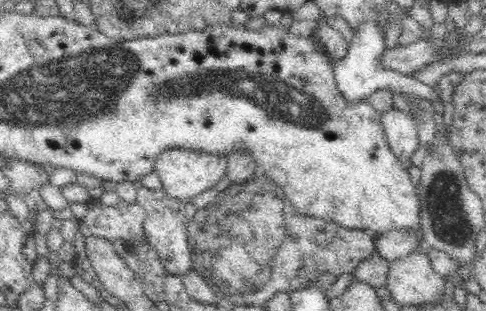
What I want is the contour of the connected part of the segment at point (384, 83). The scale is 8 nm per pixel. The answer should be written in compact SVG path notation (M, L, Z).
M363 22L355 32L353 32L348 51L345 56L340 59L334 59L332 62L332 69L334 72L335 82L338 91L343 95L348 102L357 102L357 100L367 100L370 94L381 89L387 89L389 92L394 91L399 96L425 98L427 100L435 101L440 100L439 93L435 93L433 86L421 84L412 76L405 76L399 74L396 70L384 68L380 58L384 53L385 43L384 40L385 30L382 30L380 24L376 22Z

